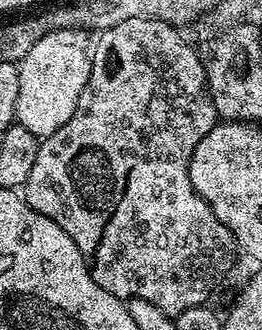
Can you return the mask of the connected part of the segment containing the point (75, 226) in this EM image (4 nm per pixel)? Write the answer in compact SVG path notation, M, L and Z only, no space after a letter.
M132 17L132 21L123 21L120 25L112 25L112 29L101 32L97 36L98 39L93 40L92 54L90 57L90 76L88 77L88 85L84 85L84 93L80 93L80 101L76 105L76 109L72 113L72 117L68 121L64 121L64 125L60 125L60 129L56 129L56 133L45 136L38 144L38 152L36 153L36 162L32 165L32 173L28 173L28 181L24 188L24 198L26 204L29 205L36 213L44 213L44 217L48 217L52 221L56 221L56 225L60 225L60 229L64 229L64 233L71 235L142 235L142 239L146 239L146 243L142 243L142 247L134 247L134 251L138 251L138 279L126 279L126 287L118 287L118 291L122 291L122 300L129 301L131 299L143 299L150 301L154 299L152 305L158 307L158 201L174 201L174 211L190 217L190 229L198 229L198 255L192 255L194 261L194 269L192 271L192 291L186 295L180 295L180 307L184 309L192 309L193 307L203 306L202 304L202 287L219 286L222 278L229 273L234 267L234 251L236 252L236 244L234 235L228 229L228 225L224 225L212 213L212 209L204 201L204 197L200 197L200 193L196 193L196 189L190 180L190 158L196 149L196 145L204 137L208 137L208 133L214 128L215 123L219 122L220 116L218 110L214 108L214 100L208 94L206 86L206 70L202 64L201 54L190 43L186 43L186 39L182 36L183 32L172 24L164 21L148 21L144 17Z

